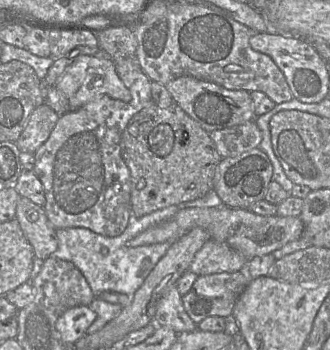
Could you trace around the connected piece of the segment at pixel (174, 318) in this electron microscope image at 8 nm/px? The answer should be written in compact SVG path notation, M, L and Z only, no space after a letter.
M177 286L164 294L156 306L154 324L157 327L169 327L178 334L198 329L198 325L185 311L182 297Z

